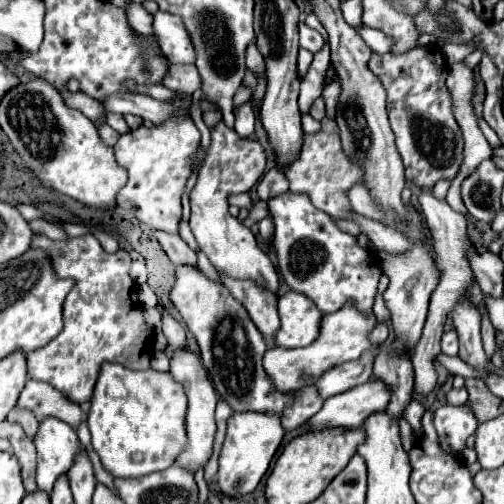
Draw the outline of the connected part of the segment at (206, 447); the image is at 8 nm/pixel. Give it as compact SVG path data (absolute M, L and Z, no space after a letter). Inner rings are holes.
M191 352L191 354L175 354L171 360L171 370L173 378L183 386L187 398L189 398L189 408L187 408L187 416L185 416L185 430L187 430L187 446L185 450L177 456L177 466L189 470L189 472L197 472L201 468L205 468L205 464L211 460L213 456L213 442L215 442L215 406L217 406L217 394L213 388L213 382L209 378L209 372L203 368L201 360Z

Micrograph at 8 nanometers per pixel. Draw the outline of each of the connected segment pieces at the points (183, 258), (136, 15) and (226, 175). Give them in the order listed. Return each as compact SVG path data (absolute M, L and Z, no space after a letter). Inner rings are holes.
M155 232L155 236L175 266L197 266L197 254L179 236L165 232Z
M129 4L125 10L127 10L127 20L131 22L133 28L137 28L137 32L153 36L153 32L151 32L153 16L141 4Z
M223 122L211 130L211 146L205 164L199 168L197 184L191 192L191 220L189 226L197 238L199 250L205 252L209 262L219 274L235 280L253 280L259 288L277 294L279 276L269 256L259 248L253 232L239 224L227 212L227 196L251 190L265 170L265 152L259 142L243 140L237 132L229 132Z

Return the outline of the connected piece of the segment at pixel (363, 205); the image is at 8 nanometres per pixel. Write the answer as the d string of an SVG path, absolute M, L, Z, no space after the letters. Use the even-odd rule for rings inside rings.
M357 184L353 186L353 190L347 192L349 194L349 202L351 208L363 216L369 216L373 220L379 220L385 224L385 218L381 218L381 210L377 210L377 206L373 206L373 202L369 202L369 194L365 188L359 188Z

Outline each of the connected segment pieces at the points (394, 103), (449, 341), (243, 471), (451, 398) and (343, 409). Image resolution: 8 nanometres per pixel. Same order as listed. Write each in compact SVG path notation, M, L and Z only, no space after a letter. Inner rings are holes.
M423 46L403 54L373 52L369 68L387 90L389 124L405 166L407 182L421 190L431 190L439 180L453 182L463 164L465 140L453 114L451 92L445 84L449 66L441 48Z
M447 330L441 340L441 352L449 356L457 356L457 350L459 350L459 336L455 330Z
M231 414L229 416L225 442L219 454L219 472L217 472L221 494L227 494L229 498L243 498L259 486L285 434L285 430L279 424L281 424L279 418L273 414Z
M451 388L447 394L445 394L445 402L451 404L451 406L463 406L467 402L467 390L461 388L461 390L455 390Z
M369 380L325 400L323 408L309 420L309 426L311 430L323 430L331 426L361 428L371 414L385 412L389 398L389 384L385 384L383 380Z

